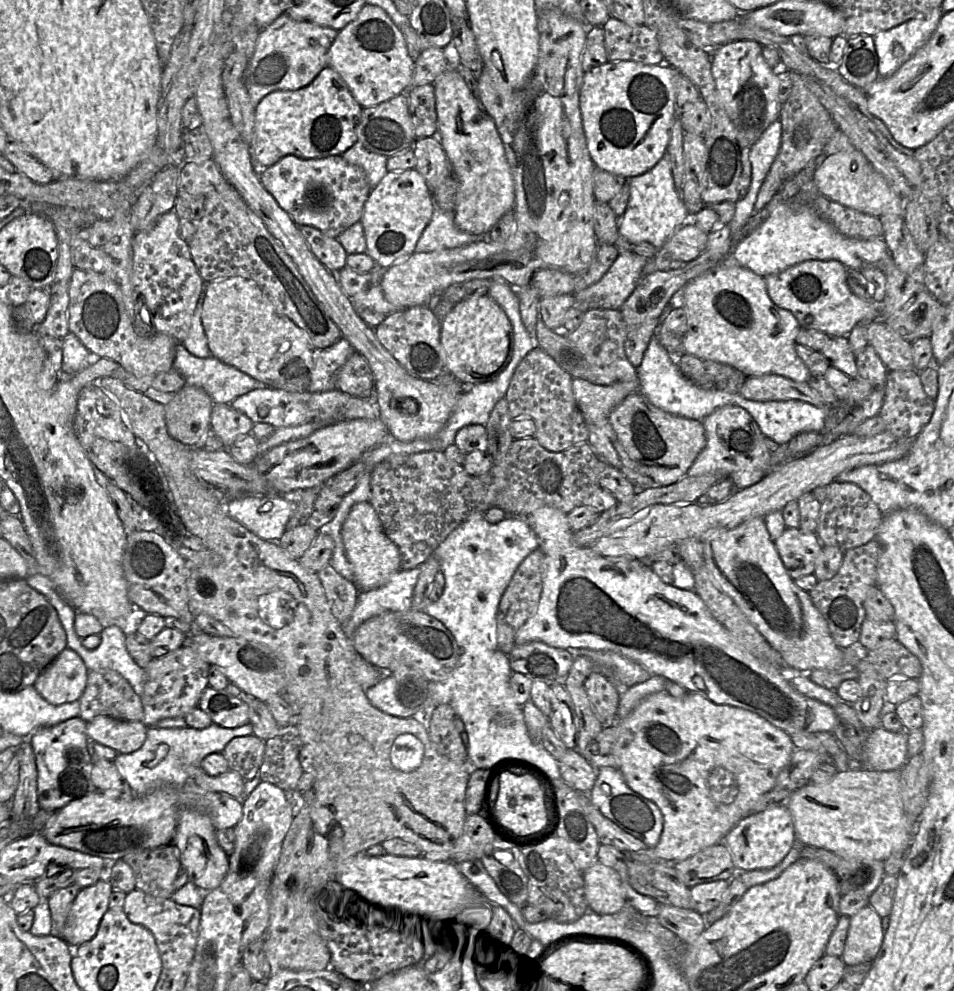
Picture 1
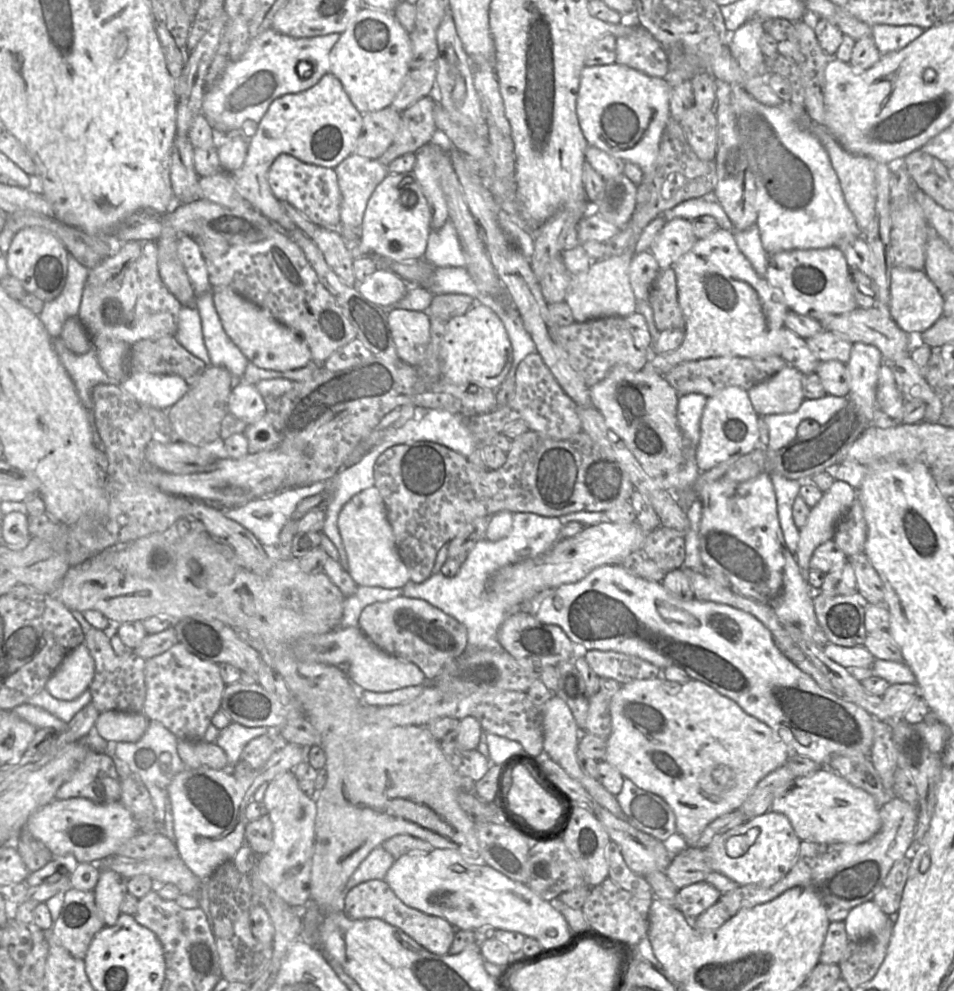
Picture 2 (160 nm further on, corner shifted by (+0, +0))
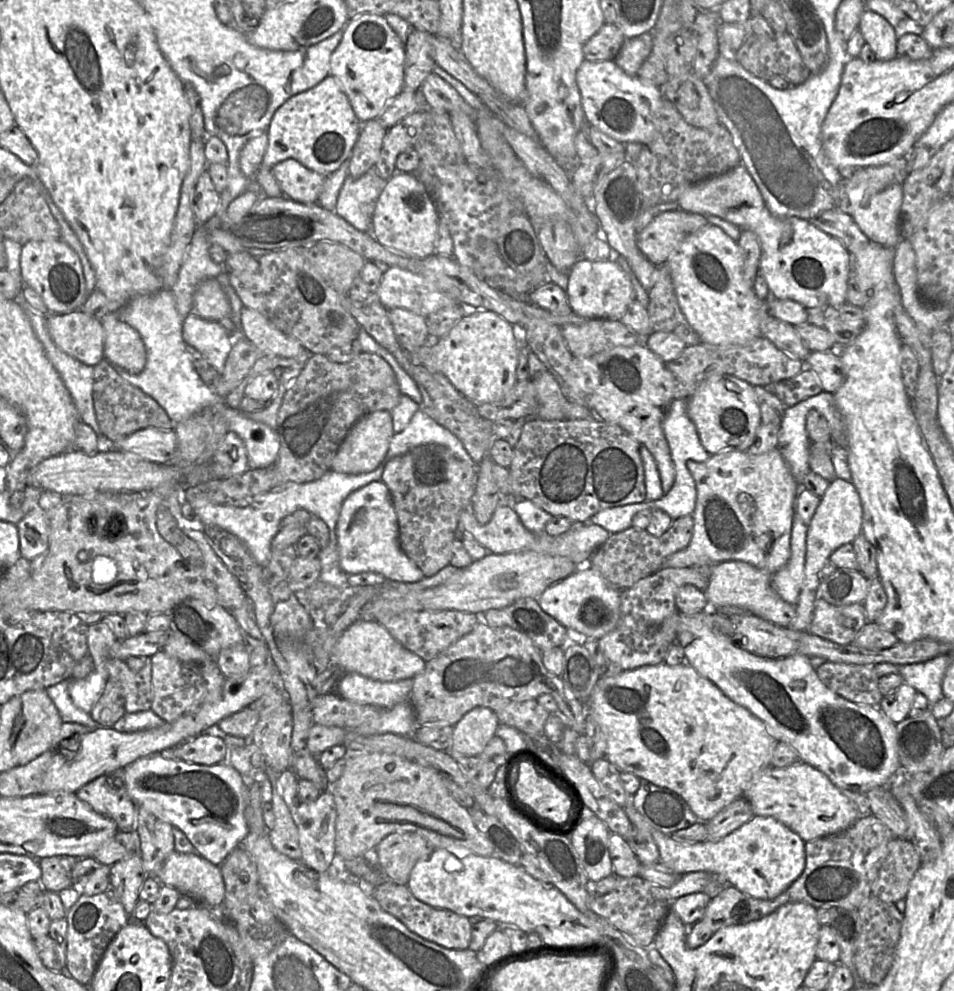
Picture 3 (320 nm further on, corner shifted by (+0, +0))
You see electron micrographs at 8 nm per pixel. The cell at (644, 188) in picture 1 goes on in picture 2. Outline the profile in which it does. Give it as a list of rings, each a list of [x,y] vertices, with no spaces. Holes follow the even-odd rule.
[[[713,191],[702,197],[685,200],[661,214],[667,221],[674,218],[694,220],[701,216],[712,216],[716,219],[718,228],[733,232],[733,224],[721,205],[715,201]]]

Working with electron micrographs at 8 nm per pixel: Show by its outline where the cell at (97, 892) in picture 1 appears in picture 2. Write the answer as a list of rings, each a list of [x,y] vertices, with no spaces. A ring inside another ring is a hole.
[[[101,870],[93,889],[98,914],[105,927],[113,926],[121,914],[120,905],[128,893],[127,879],[112,870]]]

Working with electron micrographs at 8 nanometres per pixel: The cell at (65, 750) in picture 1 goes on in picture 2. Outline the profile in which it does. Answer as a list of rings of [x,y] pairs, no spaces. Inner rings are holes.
[[[90,750],[73,775],[57,790],[55,799],[85,798],[102,805],[118,802],[121,780],[111,756]]]

